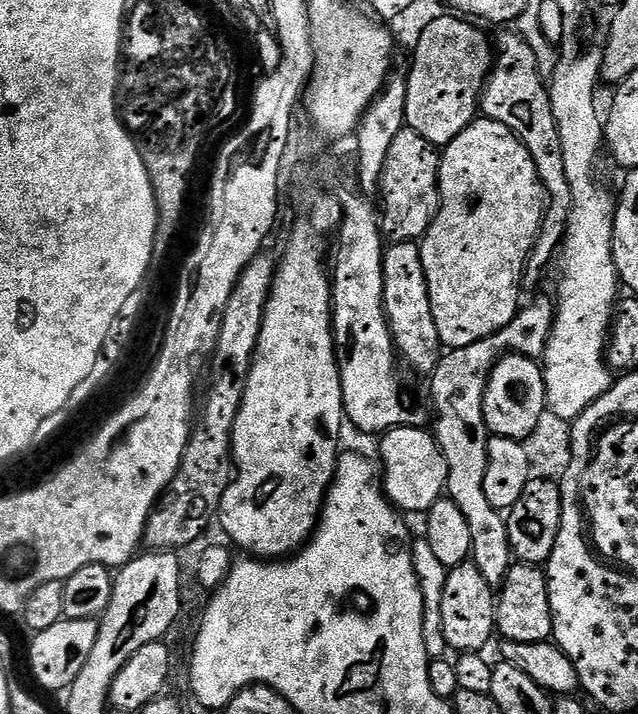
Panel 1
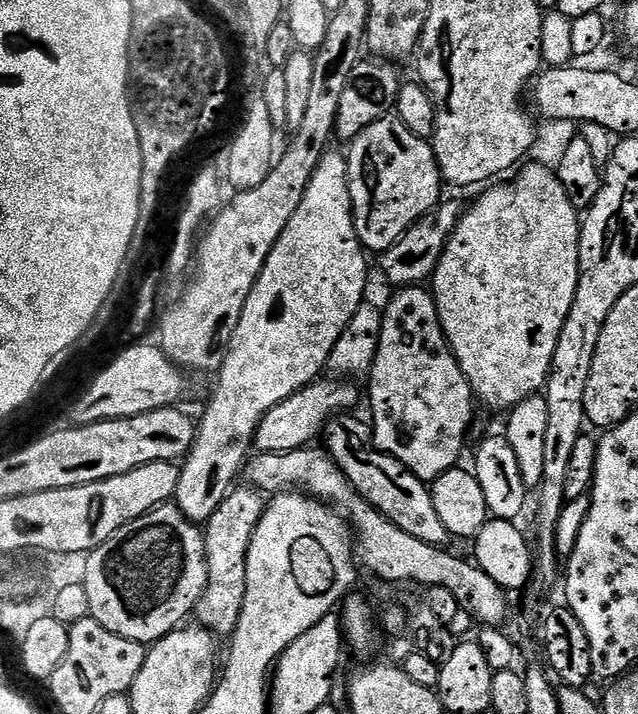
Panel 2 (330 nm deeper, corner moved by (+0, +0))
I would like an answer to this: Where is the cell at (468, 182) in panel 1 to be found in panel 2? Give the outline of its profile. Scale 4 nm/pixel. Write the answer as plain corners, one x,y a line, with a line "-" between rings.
537,162
531,164
529,168
521,167
519,169
520,177
513,184
504,184
501,188
489,187
487,189
489,192
477,202
476,209
465,220
463,217
462,222
457,223
456,231
448,240
448,246
430,281
430,291
433,298
436,299
436,309
444,337
448,339
448,345
452,347
452,353
456,355
458,366
462,370
462,374
466,374
468,385
478,397
479,403
481,400
488,408
504,408
503,410
518,408
521,404
545,391
548,378
552,375
552,363
554,362
554,352
558,346
558,338
562,334
562,326
566,326
566,318
574,306
574,298
578,290
581,217
578,215
577,208
570,202
555,171

